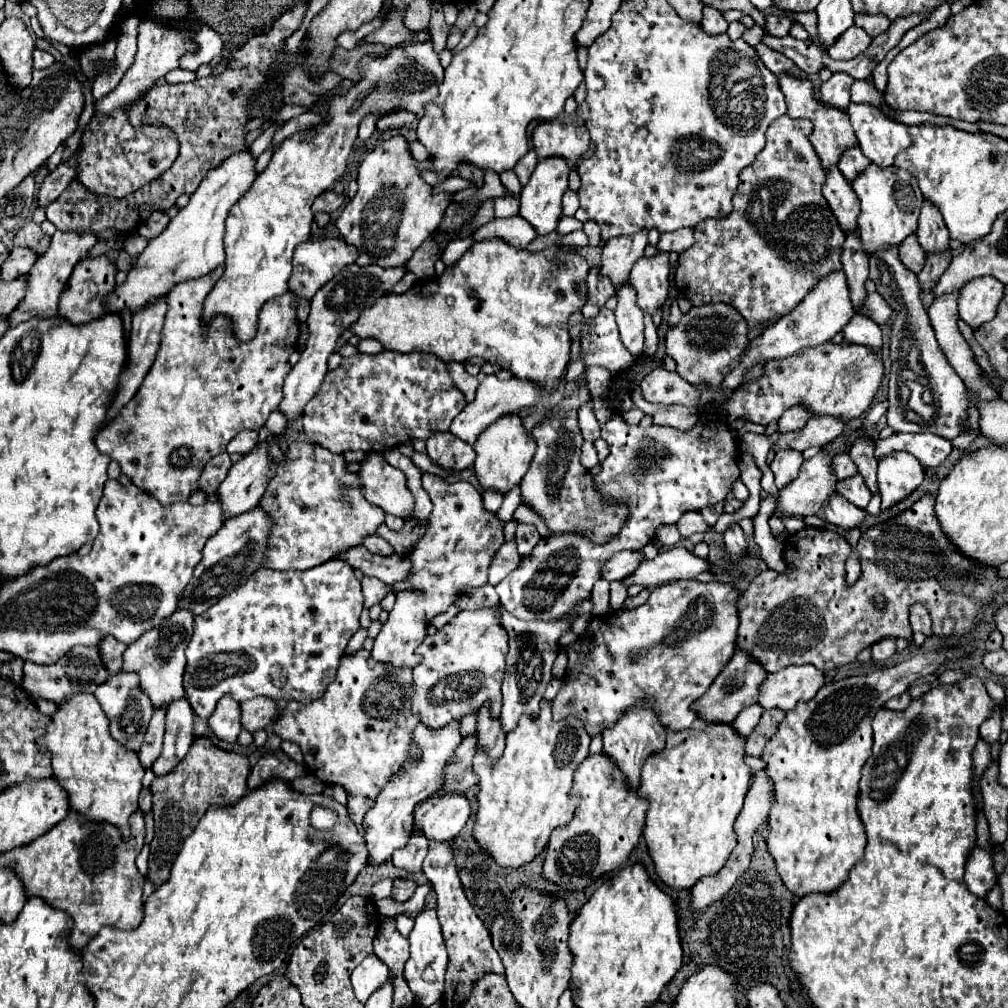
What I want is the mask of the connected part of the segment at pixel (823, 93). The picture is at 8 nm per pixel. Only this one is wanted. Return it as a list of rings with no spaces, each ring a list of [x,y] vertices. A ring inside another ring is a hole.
[[[834,73],[826,83],[820,85],[818,101],[828,107],[844,109],[850,103],[850,85],[852,83],[854,83],[854,79],[848,77],[846,73]]]

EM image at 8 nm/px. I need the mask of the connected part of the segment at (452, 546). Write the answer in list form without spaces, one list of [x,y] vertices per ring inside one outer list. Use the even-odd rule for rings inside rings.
[[[432,473],[422,475],[422,485],[434,503],[434,509],[426,535],[410,551],[414,573],[408,581],[416,585],[418,591],[396,593],[394,609],[374,639],[372,649],[374,661],[388,663],[392,667],[416,667],[420,657],[414,655],[414,649],[424,641],[428,621],[454,605],[458,589],[486,585],[490,561],[504,543],[502,525],[494,513],[484,509],[476,487],[464,481],[448,485],[444,479]]]

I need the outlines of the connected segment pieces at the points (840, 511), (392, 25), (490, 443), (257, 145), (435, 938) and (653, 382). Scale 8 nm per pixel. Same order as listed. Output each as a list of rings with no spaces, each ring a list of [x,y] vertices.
[[[832,493],[830,501],[824,509],[826,521],[840,527],[840,529],[858,529],[860,523],[866,519],[866,513],[860,507],[852,507],[846,499],[840,499],[840,495]]]
[[[394,11],[390,15],[390,19],[376,31],[376,33],[370,33],[368,37],[364,37],[360,41],[360,45],[364,43],[382,43],[382,45],[396,45],[396,43],[402,43],[404,39],[412,37],[412,33],[404,27],[402,23],[402,11]]]
[[[502,417],[492,427],[488,427],[480,439],[474,445],[476,461],[474,461],[474,475],[480,481],[484,491],[498,491],[506,495],[514,485],[520,483],[520,479],[526,475],[530,461],[534,457],[536,445],[532,443],[532,437],[522,427],[520,417]]]
[[[278,123],[278,125],[274,125],[274,127],[268,127],[268,129],[264,129],[264,133],[250,145],[250,155],[256,159],[258,155],[262,155],[266,149],[268,149],[268,145],[270,145],[270,139],[272,139],[272,135],[274,135],[274,131],[276,129],[280,129],[282,127],[282,123]]]
[[[426,909],[416,917],[414,929],[408,935],[408,941],[410,941],[410,959],[406,961],[406,967],[404,967],[406,983],[408,983],[410,991],[414,993],[416,1001],[422,1007],[430,1007],[432,1003],[436,1003],[440,999],[440,995],[444,991],[444,973],[448,967],[448,953],[446,953],[440,923],[436,919],[434,909]]]
[[[656,367],[640,381],[642,397],[650,403],[672,405],[680,403],[684,407],[696,407],[696,389],[690,383],[684,383],[676,373]]]

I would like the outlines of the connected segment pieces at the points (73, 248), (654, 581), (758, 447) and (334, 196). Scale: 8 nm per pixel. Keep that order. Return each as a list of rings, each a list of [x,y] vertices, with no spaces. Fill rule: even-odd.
[[[56,231],[52,235],[52,241],[50,241],[50,249],[46,251],[46,255],[38,257],[38,261],[34,263],[32,271],[28,271],[28,277],[26,277],[26,295],[24,299],[18,303],[18,307],[12,311],[12,315],[8,317],[10,321],[10,327],[30,319],[30,317],[54,317],[56,311],[58,311],[58,297],[62,293],[62,289],[66,287],[68,283],[68,277],[74,269],[74,265],[88,253],[88,249],[96,243],[96,235],[72,235],[72,233],[62,233],[62,231]]]
[[[670,547],[658,553],[652,561],[642,561],[636,571],[622,579],[624,587],[642,585],[646,589],[672,583],[678,579],[694,579],[702,571],[710,571],[708,559],[700,559],[684,547]]]
[[[776,431],[771,436],[759,435],[755,433],[746,433],[740,442],[739,449],[742,452],[746,452],[752,457],[759,469],[762,471],[761,486],[762,489],[768,493],[774,495],[774,501],[776,501],[776,507],[778,507],[779,490],[774,483],[774,475],[767,465],[767,455],[772,445],[780,438],[780,433]],[[768,483],[772,487],[768,487]]]
[[[326,191],[326,193],[322,193],[316,201],[314,201],[314,205],[312,205],[312,211],[326,211],[326,213],[334,213],[336,209],[340,209],[342,205],[344,205],[344,195],[338,195],[338,193],[334,193],[334,191]]]

